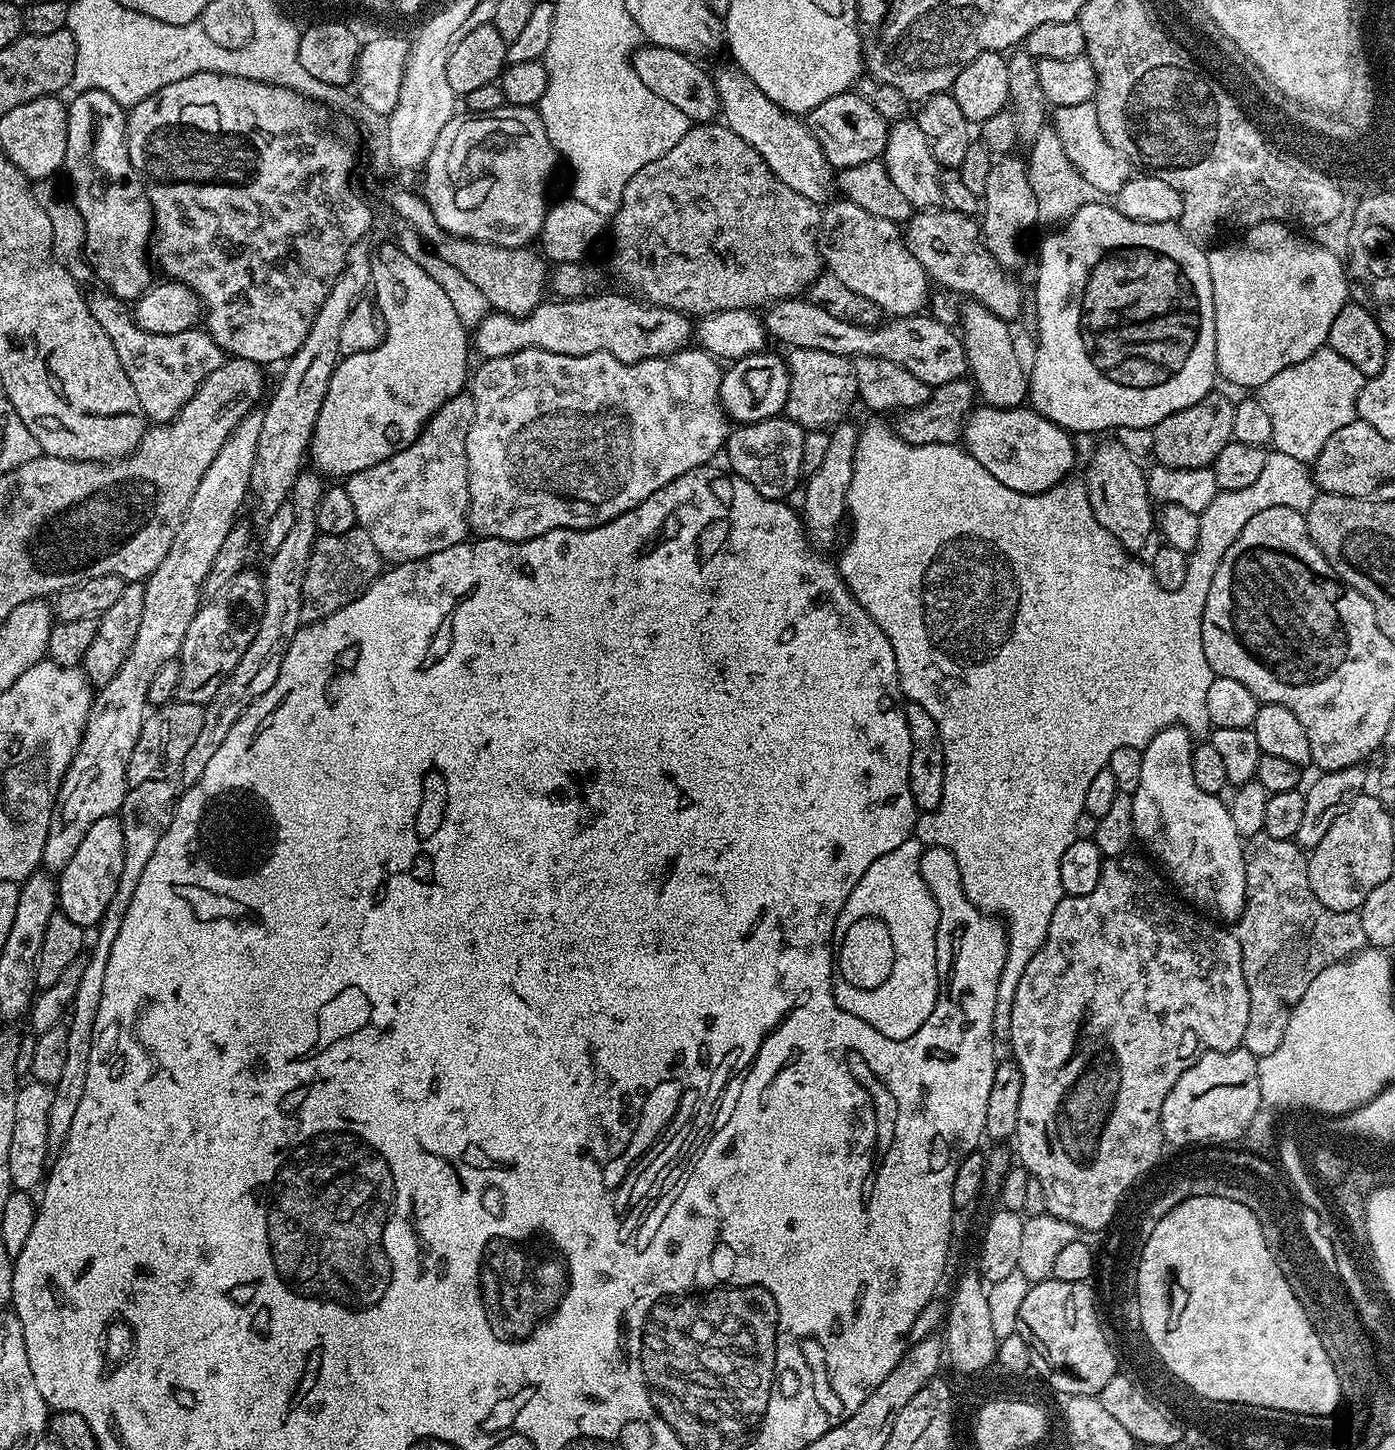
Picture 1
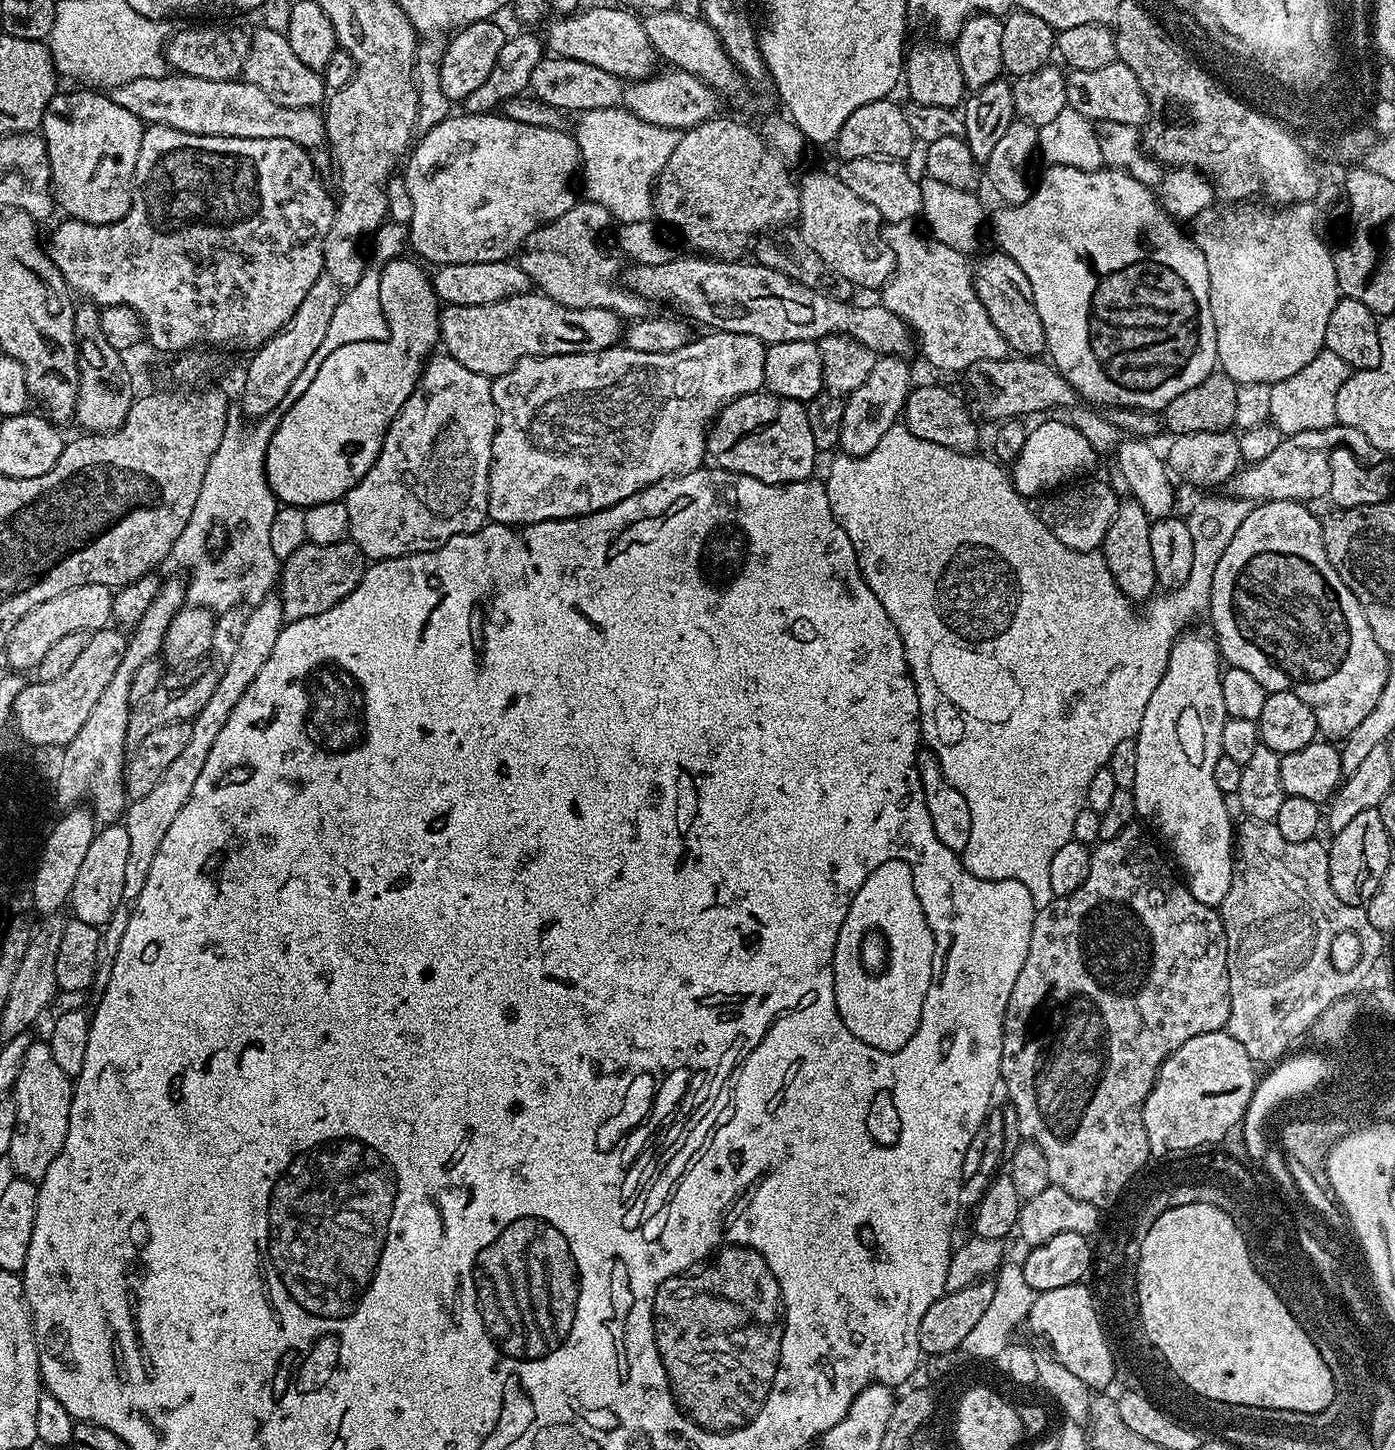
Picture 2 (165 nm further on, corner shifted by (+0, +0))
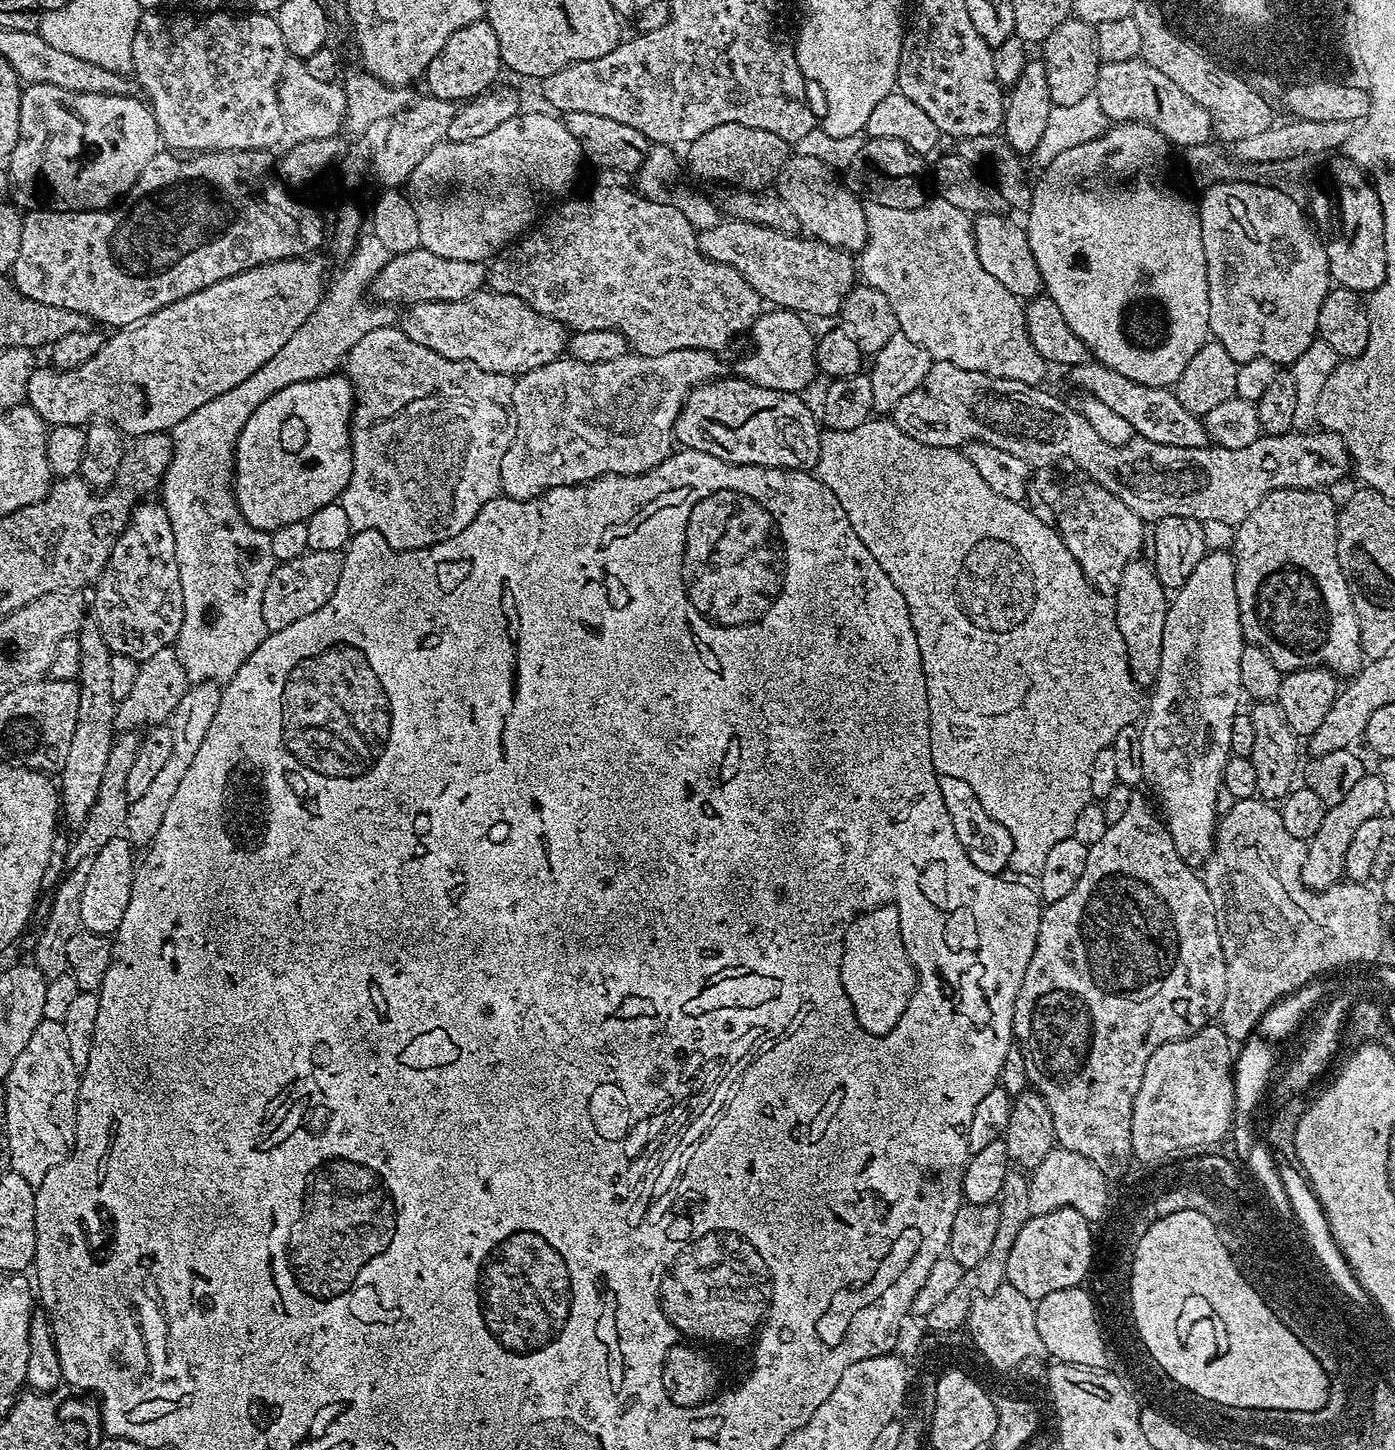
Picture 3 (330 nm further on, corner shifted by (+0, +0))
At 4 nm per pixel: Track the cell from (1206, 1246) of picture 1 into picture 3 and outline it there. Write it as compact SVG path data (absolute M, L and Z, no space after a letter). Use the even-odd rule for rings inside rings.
M1180 1212L1180 1216L1168 1216L1164 1224L1156 1224L1148 1236L1144 1236L1144 1244L1140 1244L1140 1256L1136 1256L1136 1280L1132 1280L1132 1300L1136 1300L1136 1320L1138 1330L1144 1332L1146 1347L1152 1348L1153 1354L1166 1365L1169 1372L1173 1372L1176 1379L1181 1380L1187 1388L1197 1388L1202 1397L1209 1397L1214 1404L1234 1406L1238 1408L1265 1408L1266 1410L1288 1410L1300 1412L1317 1412L1328 1395L1322 1391L1322 1380L1316 1376L1314 1364L1294 1348L1288 1332L1283 1333L1280 1324L1272 1321L1272 1316L1264 1313L1260 1308L1260 1300L1240 1284L1240 1276L1232 1272L1232 1264L1228 1264L1228 1256L1224 1256L1224 1248L1218 1243L1218 1230L1214 1230L1214 1222L1197 1212ZM1214 1323L1216 1328L1208 1328Z

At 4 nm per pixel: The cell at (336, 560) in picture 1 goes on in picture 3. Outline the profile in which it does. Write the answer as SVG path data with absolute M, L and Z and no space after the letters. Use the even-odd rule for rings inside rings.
M309 550L298 558L277 563L276 569L270 574L270 582L266 582L266 594L262 594L262 618L265 629L268 632L286 630L286 626L294 626L298 618L306 618L306 614L314 614L314 610L322 610L322 606L330 602L334 590L338 590L338 578L342 578L343 565L343 555L330 550L318 550L317 552Z

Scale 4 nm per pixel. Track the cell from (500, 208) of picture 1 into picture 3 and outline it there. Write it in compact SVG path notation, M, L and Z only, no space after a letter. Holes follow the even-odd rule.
M521 111L514 118L510 118L510 122L502 122L502 126L497 126L491 134L485 134L482 138L473 138L471 142L454 142L445 139L443 142L435 144L430 150L430 154L426 154L426 158L422 158L422 162L412 171L410 177L410 197L416 205L421 231L420 247L430 250L434 254L442 254L442 258L466 258L466 262L491 261L493 257L503 252L509 244L525 235L537 223L538 217L541 215L540 208L547 209L553 202L559 201L571 193L568 191L571 190L572 183L575 182L576 175L580 172L584 151L580 148L578 138L574 138L574 134L570 134L570 130L566 130L563 119L559 115L544 112Z

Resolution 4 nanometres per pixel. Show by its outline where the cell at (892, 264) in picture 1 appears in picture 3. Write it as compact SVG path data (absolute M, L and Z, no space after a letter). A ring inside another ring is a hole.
M792 154L776 177L774 188L782 202L787 202L790 210L794 210L794 218L801 233L849 254L858 254L864 248L868 240L864 204L861 197L850 191L837 169L818 158Z

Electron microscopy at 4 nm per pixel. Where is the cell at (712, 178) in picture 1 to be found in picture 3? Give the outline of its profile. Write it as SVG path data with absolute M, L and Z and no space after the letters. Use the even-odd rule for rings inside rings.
M730 122L714 126L714 130L706 130L706 134L687 145L686 152L687 171L689 168L700 180L724 180L720 182L734 188L764 190L784 169L784 163L790 155L790 144L778 138L778 134L770 134L770 130Z

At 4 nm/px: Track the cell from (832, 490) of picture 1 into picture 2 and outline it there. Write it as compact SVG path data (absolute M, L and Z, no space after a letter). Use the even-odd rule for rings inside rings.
M880 356L874 370L870 370L870 378L858 386L858 390L847 393L842 416L842 434L839 451L846 456L865 456L882 442L882 434L890 430L901 419L904 403L908 401L908 393L914 387L912 372L908 369L909 361L899 356Z

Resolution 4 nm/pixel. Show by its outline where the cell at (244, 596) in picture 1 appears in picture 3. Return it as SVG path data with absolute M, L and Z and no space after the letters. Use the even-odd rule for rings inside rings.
M124 730L117 735L110 758L106 758L106 770L102 773L102 783L98 786L98 798L94 806L90 806L90 814L86 816L86 822L79 825L80 832L71 841L69 846L69 865L81 864L83 860L91 860L110 842L110 838L121 835L125 831L128 822L128 806L126 778L129 777L130 766L135 762L136 752L139 749L141 737L135 731Z

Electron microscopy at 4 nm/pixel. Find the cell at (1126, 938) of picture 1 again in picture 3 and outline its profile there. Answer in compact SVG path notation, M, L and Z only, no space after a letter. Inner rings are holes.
M1134 794L1130 798L1126 815L1119 822L1108 825L1101 840L1088 848L1086 867L1082 870L1082 878L1078 878L1078 886L1074 886L1074 890L1066 894L1066 898L1058 898L1058 902L1047 905L1041 911L1034 954L1030 958L1030 966L1026 966L1026 974L1014 1002L1014 1044L1026 1060L1029 1085L1046 1102L1050 1118L1054 1118L1057 1145L1072 1150L1074 1154L1080 1154L1090 1162L1097 1162L1098 1168L1120 1167L1120 1161L1132 1149L1130 1130L1134 1098L1138 1094L1138 1086L1142 1086L1142 1074L1146 1074L1146 1062L1150 1062L1150 1054L1154 1054L1158 1046L1185 1040L1202 1030L1209 1022L1215 1021L1222 1010L1222 998L1226 998L1226 958L1222 958L1222 942L1218 938L1214 902L1210 902L1210 894L1203 879L1184 864L1182 858L1178 858L1178 852L1174 850L1174 842L1168 833L1168 825L1154 808L1152 813L1152 808L1148 805L1149 797L1145 796Z

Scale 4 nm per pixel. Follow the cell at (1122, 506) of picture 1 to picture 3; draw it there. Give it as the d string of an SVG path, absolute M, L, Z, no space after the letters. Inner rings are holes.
M1133 558L1122 570L1114 589L1114 607L1118 634L1126 646L1130 674L1141 689L1151 689L1162 666L1162 630L1166 626L1166 614L1170 603L1169 593L1158 582L1156 572L1147 559Z

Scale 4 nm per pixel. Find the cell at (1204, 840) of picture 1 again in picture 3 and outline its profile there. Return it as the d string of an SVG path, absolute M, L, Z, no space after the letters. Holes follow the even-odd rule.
M1205 551L1202 562L1194 566L1194 574L1186 578L1182 587L1175 589L1166 614L1166 626L1162 630L1162 666L1156 683L1150 689L1152 701L1149 704L1147 701L1140 728L1142 770L1147 787L1152 787L1151 795L1160 799L1159 811L1168 825L1178 858L1182 858L1182 862L1193 870L1203 869L1212 853L1212 843L1216 841L1218 817L1214 802L1222 787L1224 764L1232 755L1230 726L1234 726L1239 709L1236 707L1242 701L1238 662L1246 641L1238 614L1238 596L1234 590L1234 564L1231 551Z

